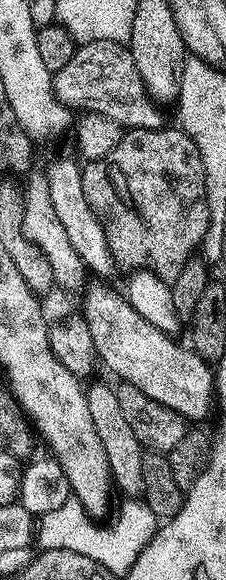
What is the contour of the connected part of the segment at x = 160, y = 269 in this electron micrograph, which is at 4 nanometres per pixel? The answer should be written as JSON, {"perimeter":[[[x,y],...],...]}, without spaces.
{"perimeter":[[[179,126],[154,129],[133,127],[121,134],[118,145],[106,157],[85,162],[82,167],[82,193],[104,227],[112,262],[129,272],[153,271],[171,285],[182,273],[189,259],[204,242],[210,213],[206,209],[206,185],[198,145]]]}

